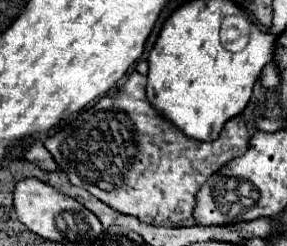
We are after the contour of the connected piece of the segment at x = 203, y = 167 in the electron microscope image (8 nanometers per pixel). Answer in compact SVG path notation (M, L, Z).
M138 71L130 73L126 79L126 89L118 89L112 95L104 95L96 105L84 109L76 119L66 123L60 131L44 141L46 149L52 153L54 161L68 175L76 187L84 187L94 197L110 205L112 209L132 215L148 225L170 225L184 223L192 217L196 207L196 193L202 183L208 181L220 167L228 161L240 157L248 149L248 131L242 115L226 121L218 139L196 141L184 135L172 121L168 121L146 97L146 77Z

